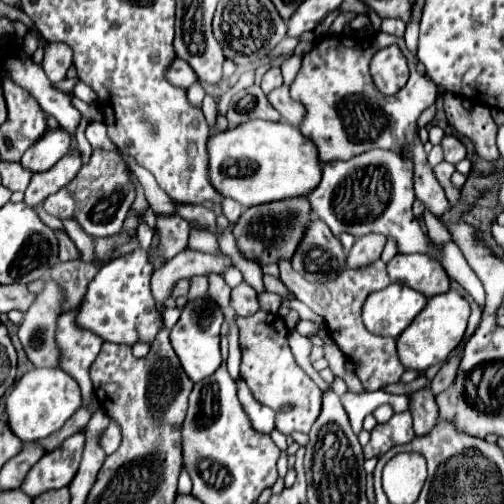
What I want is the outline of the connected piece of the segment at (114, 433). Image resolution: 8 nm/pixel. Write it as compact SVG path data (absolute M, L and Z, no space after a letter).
M112 421L110 427L104 433L104 439L102 439L102 443L104 443L102 449L106 451L106 455L114 453L120 447L120 439L122 439L122 429L120 429L120 425L116 421Z

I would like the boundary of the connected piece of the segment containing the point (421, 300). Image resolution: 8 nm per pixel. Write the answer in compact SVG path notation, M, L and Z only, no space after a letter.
M388 285L368 295L362 307L362 319L370 333L398 337L414 317L424 309L426 297L406 285Z

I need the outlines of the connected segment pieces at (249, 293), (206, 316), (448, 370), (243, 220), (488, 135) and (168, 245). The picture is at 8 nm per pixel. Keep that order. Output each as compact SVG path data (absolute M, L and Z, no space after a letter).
M240 283L238 287L232 289L232 309L236 315L252 315L260 309L256 303L256 291L248 283Z
M208 295L198 299L188 299L182 309L178 323L170 331L170 343L186 371L186 375L198 383L200 379L210 377L222 363L220 359L220 325L224 323L222 309Z
M452 355L446 363L442 363L442 367L440 367L440 371L436 373L436 377L434 377L434 381L432 381L432 393L434 395L438 395L438 393L442 393L444 389L448 389L450 385L452 385L452 381L454 381L454 377L456 377L456 371L458 371L458 365L460 365L460 355L456 357L456 355Z
M308 197L300 199L280 199L276 203L264 203L260 207L244 209L238 223L234 225L234 237L238 251L244 259L262 265L278 263L280 259L292 259L296 253L296 247L300 245L300 239L304 237L304 231L312 219L312 209L308 203Z
M453 93L443 94L443 107L448 117L448 123L460 133L466 135L480 157L488 161L496 161L500 157L496 147L496 123L490 115L490 109L484 105L476 105L472 109L466 109L462 105L460 97L453 97Z
M172 215L172 217L158 217L158 229L160 229L160 249L150 251L150 259L156 269L162 267L176 253L180 253L184 245L188 245L190 225L180 215Z

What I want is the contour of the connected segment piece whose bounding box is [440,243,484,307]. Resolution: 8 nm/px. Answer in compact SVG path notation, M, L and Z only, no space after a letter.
M456 243L442 245L440 263L444 265L444 269L450 275L450 279L458 281L476 299L476 303L480 307L484 307L484 287L482 287L480 279L476 277L476 273L472 271L472 267L468 265L468 261L464 259L462 251L456 247Z

